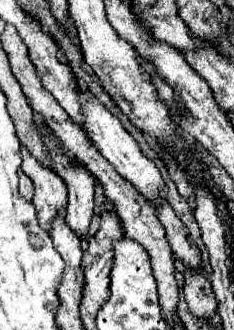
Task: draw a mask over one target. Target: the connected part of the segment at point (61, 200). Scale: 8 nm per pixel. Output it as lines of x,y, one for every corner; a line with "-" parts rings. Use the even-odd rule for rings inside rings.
27,149
21,151
23,163
21,169
25,175
29,175
35,183
35,195
33,205
37,209
39,225
49,233
51,225
57,217
65,217
67,207
67,185
65,181
55,175
53,171
45,169

